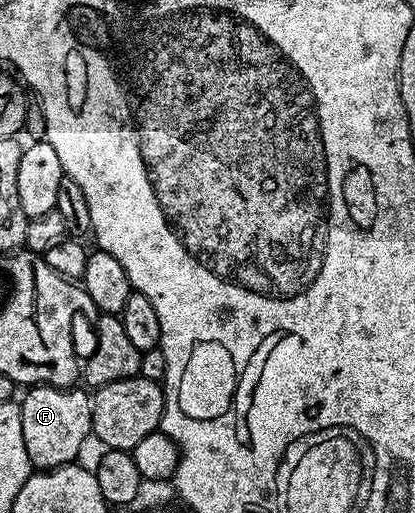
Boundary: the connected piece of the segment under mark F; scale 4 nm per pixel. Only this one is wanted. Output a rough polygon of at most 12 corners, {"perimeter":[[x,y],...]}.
{"perimeter":[[80,387],[19,400],[34,469],[74,463],[93,430]]}

